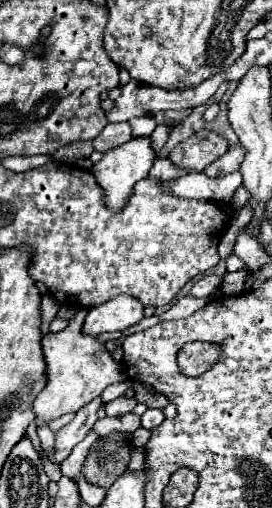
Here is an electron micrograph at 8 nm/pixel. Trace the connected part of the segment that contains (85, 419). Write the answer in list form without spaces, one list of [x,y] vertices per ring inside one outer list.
[[[95,398],[93,402],[83,406],[75,414],[75,418],[55,434],[53,452],[51,452],[51,456],[45,454],[45,458],[49,458],[55,464],[61,464],[71,454],[73,446],[85,438],[85,434],[91,430],[91,424],[97,422],[97,410],[101,408],[101,404],[103,404],[101,398]]]

